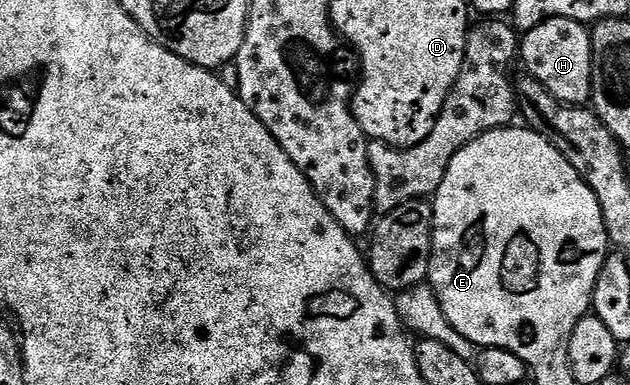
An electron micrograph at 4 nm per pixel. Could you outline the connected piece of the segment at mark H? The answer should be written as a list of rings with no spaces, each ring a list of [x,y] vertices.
[[[553,18],[541,22],[533,30],[522,33],[521,36],[521,64],[525,67],[526,75],[531,76],[537,82],[541,82],[541,86],[545,86],[545,90],[549,90],[549,94],[553,94],[553,98],[557,98],[562,104],[573,104],[583,106],[592,99],[591,89],[591,33],[588,25],[579,24],[575,20],[569,18]]]

